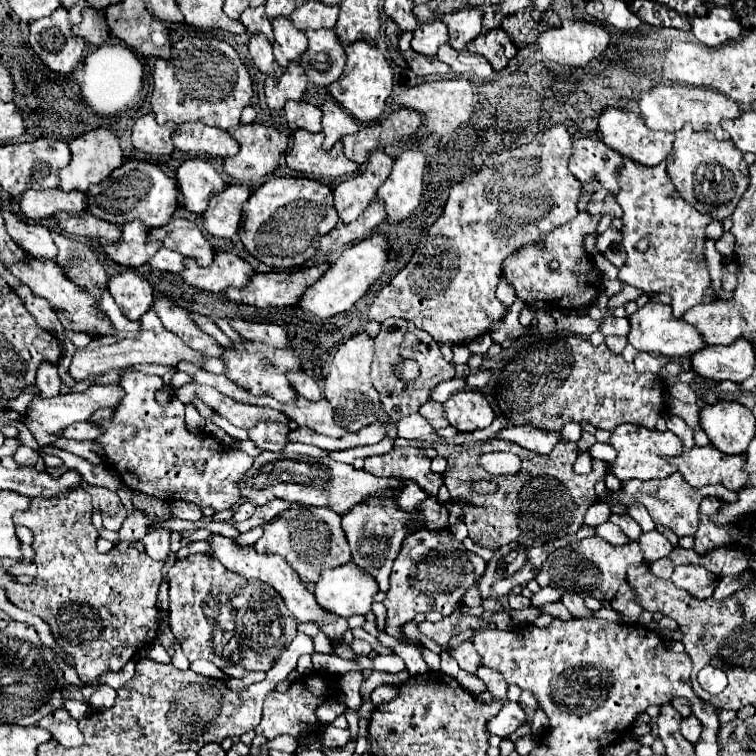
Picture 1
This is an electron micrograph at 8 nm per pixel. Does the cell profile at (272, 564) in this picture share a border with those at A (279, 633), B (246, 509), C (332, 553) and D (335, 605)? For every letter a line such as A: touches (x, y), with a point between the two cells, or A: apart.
A: touches (258, 580)
B: apart
C: touches (284, 560)
D: touches (327, 609)

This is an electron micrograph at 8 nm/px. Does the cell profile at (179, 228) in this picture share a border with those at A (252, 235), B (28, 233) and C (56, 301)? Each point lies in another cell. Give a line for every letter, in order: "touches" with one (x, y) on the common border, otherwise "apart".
A: apart
B: apart
C: apart

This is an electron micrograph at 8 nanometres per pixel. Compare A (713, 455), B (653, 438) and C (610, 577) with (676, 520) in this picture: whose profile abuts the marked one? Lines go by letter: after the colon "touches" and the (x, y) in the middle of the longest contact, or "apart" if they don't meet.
A: touches (704, 485)
B: touches (649, 479)
C: apart

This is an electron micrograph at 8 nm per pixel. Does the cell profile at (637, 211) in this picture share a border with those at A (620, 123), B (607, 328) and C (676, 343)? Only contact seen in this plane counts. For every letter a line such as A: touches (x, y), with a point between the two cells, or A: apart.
A: touches (626, 155)
B: apart
C: touches (673, 314)

